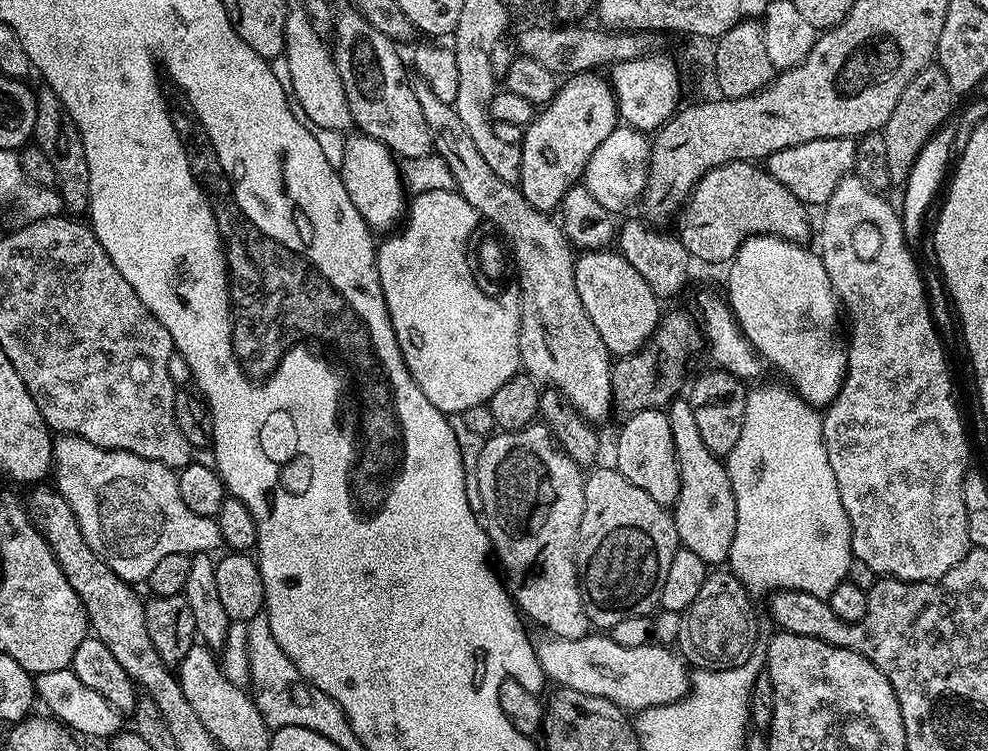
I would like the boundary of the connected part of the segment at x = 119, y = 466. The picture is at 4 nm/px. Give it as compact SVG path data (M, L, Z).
M61 435L52 446L52 466L54 477L56 476L54 487L56 491L62 494L62 498L66 498L66 502L70 504L70 510L74 510L74 518L78 518L82 538L86 538L90 550L94 550L94 554L98 554L98 558L102 558L102 562L106 562L106 566L110 566L110 570L114 570L114 574L118 574L124 580L129 582L137 582L136 580L140 580L140 582L147 581L148 575L154 570L154 566L158 566L159 560L166 558L166 554L182 554L183 552L189 554L211 553L212 548L221 547L220 531L215 519L211 516L199 516L194 514L194 510L189 510L186 502L182 502L182 494L178 494L177 473L173 469L167 468L162 462L154 462L150 458L138 458L138 454L130 454L122 450L94 446L94 442L86 442L86 438Z

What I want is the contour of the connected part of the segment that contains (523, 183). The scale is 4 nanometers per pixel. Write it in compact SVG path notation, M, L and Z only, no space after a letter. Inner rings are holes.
M595 71L581 72L579 76L569 76L557 87L551 103L537 115L531 124L523 129L523 140L520 141L522 166L520 167L520 193L539 212L555 213L563 205L568 191L584 178L584 171L590 162L590 154L602 146L605 138L618 126L616 96L607 79L602 80Z

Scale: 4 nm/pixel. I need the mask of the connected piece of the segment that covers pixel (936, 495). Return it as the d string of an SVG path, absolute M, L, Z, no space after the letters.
M849 174L849 175L847 175L847 176L845 176L845 177L844 177L844 180L843 180L843 181L842 181L842 182L838 182L838 186L837 186L837 187L836 187L836 189L835 189L835 190L834 190L834 194L830 194L830 198L829 198L829 199L828 199L828 200L827 200L827 202L825 202L825 203L824 203L824 205L823 205L823 206L822 206L822 212L824 212L824 217L822 217L822 218L821 218L821 220L820 220L820 248L819 248L819 247L818 247L818 255L819 255L819 258L820 258L820 261L821 261L821 262L823 262L823 264L824 264L824 265L825 265L825 266L826 266L826 274L827 274L827 275L828 275L828 277L829 277L829 278L830 278L830 282L831 282L831 283L832 283L832 289L834 289L834 291L836 291L836 295L837 295L837 297L838 297L838 300L839 300L839 303L840 303L840 304L841 304L841 305L842 305L842 308L843 308L843 311L844 311L844 312L845 312L845 313L846 313L846 316L847 316L847 312L846 312L846 311L848 311L848 316L849 316L849 318L850 318L850 319L852 319L852 340L851 340L851 336L850 336L850 343L849 343L849 344L848 344L848 345L847 345L847 349L848 349L848 369L847 369L847 370L846 370L846 374L845 374L845 375L844 375L844 381L843 381L843 382L842 382L842 386L841 386L841 387L840 387L840 389L839 389L839 390L838 390L838 394L837 394L837 395L836 395L836 396L835 396L835 397L834 397L834 398L833 398L833 400L832 400L832 403L831 403L831 404L829 404L829 405L827 405L827 407L825 407L825 408L824 408L824 409L823 409L823 412L822 412L822 415L823 415L823 418L824 418L824 445L825 445L825 446L826 446L826 458L830 458L830 466L831 466L831 468L833 468L833 469L834 469L834 478L838 478L838 494L839 494L839 495L840 495L840 501L841 501L841 502L842 502L842 510L846 510L846 514L847 514L847 515L848 515L848 517L849 517L849 518L850 518L850 526L851 526L851 527L852 527L852 555L853 555L853 557L856 557L856 558L858 558L858 559L861 559L861 560L862 560L862 561L863 561L863 562L866 562L866 565L868 565L868 566L870 566L870 569L872 569L872 570L873 570L873 572L875 572L875 575L876 575L876 576L877 576L877 577L880 577L880 578L883 578L883 577L886 577L886 576L893 576L893 578L895 578L895 579L896 579L896 580L913 580L913 581L914 581L914 582L922 582L922 581L923 581L923 580L931 580L931 581L933 581L933 582L935 582L935 581L938 581L938 580L941 580L941 578L942 578L942 577L944 577L944 576L945 576L945 574L946 574L946 573L948 573L948 571L949 571L949 570L951 570L951 569L952 569L952 568L953 568L953 566L954 566L954 565L955 565L955 564L956 564L956 563L958 563L958 561L960 561L960 560L961 560L961 558L963 558L963 556L965 556L965 554L967 554L967 553L968 553L968 549L969 549L969 547L970 547L970 545L969 545L969 542L968 542L968 523L967 523L967 522L966 522L966 502L965 502L965 501L963 501L963 499L962 499L962 482L963 482L963 481L964 481L964 475L965 475L965 474L967 474L967 473L968 473L968 471L970 471L970 464L968 464L968 436L967 436L967 434L966 434L966 433L964 433L964 420L963 420L963 418L962 418L962 417L960 417L960 408L959 408L959 406L958 406L958 405L956 405L956 396L955 396L955 394L954 394L954 393L952 393L952 376L951 376L951 374L950 374L950 373L948 373L948 360L947 360L947 358L946 358L946 357L944 357L944 348L943 348L943 346L942 346L942 345L940 345L940 336L941 336L941 333L940 333L940 332L939 332L939 331L938 331L938 329L937 329L937 327L936 327L936 323L934 323L934 321L933 321L933 320L932 320L932 311L931 311L931 310L930 310L930 309L929 309L929 308L928 308L928 297L927 297L927 295L926 295L926 289L925 289L925 286L924 286L924 277L923 277L923 275L922 275L922 268L921 268L921 265L920 265L920 264L919 264L919 263L918 263L918 264L917 264L917 265L916 265L916 264L915 264L915 262L914 262L914 261L912 261L912 258L914 258L914 252L913 252L913 251L912 251L912 250L911 250L911 249L909 249L909 248L908 248L908 246L907 246L907 242L905 242L905 240L904 240L904 236L903 236L903 222L902 222L902 220L901 220L901 213L900 213L900 212L899 212L899 211L897 211L897 209L896 209L896 208L895 208L895 207L894 207L894 209L892 209L892 208L891 208L891 206L890 206L890 205L888 205L888 204L887 204L887 202L886 202L886 201L884 201L884 200L883 200L883 199L884 199L884 198L885 198L885 197L884 197L884 196L883 196L883 195L881 195L881 193L878 193L878 192L875 192L875 190L873 190L873 188L872 188L872 187L870 187L870 186L869 186L869 184L868 184L868 183L866 183L866 182L865 182L865 181L864 181L864 180L862 180L862 179L860 179L860 177L859 177L859 176L857 176L857 175L855 175L855 174Z

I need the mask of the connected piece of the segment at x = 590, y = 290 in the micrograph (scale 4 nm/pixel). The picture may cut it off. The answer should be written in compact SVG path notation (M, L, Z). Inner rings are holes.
M603 248L581 251L576 256L574 286L578 286L578 298L582 298L582 306L586 306L594 330L602 334L602 342L606 342L606 350L613 357L641 351L660 326L661 297L646 286L646 278L642 278L619 251Z

